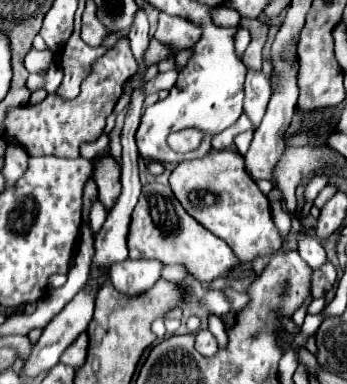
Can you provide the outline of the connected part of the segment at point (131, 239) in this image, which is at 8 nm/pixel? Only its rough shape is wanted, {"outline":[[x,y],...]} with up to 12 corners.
{"outline":[[165,189],[141,191],[129,259],[201,283],[241,265]]}

